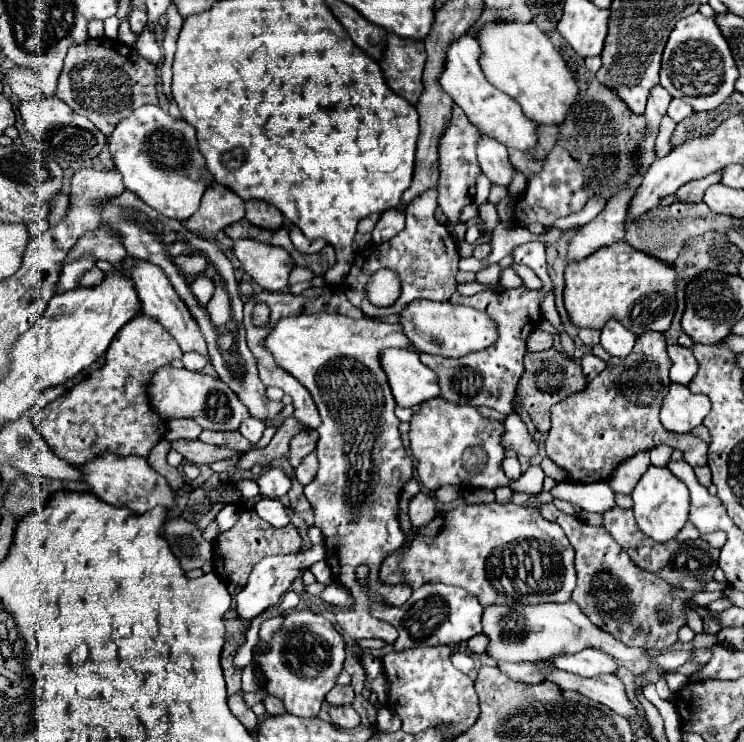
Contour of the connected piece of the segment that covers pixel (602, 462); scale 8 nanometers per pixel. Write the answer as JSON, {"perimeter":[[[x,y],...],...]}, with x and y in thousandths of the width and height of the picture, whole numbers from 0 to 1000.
{"perimeter":[[[867,447],[856,456],[853,472],[840,485],[819,485],[816,496],[794,512],[781,528],[773,528],[773,534],[765,534],[762,539],[754,539],[741,550],[741,580],[733,593],[735,615],[754,631],[759,631],[765,647],[770,650],[802,650],[816,647],[821,636],[829,631],[837,617],[845,617],[862,606],[875,606],[878,601],[897,598],[902,604],[913,604],[929,628],[948,628],[950,625],[950,598],[945,593],[937,593],[931,585],[907,585],[897,582],[886,566],[886,547],[888,539],[897,531],[897,523],[902,518],[899,512],[899,496],[902,485],[894,474],[897,461],[888,447]]]}

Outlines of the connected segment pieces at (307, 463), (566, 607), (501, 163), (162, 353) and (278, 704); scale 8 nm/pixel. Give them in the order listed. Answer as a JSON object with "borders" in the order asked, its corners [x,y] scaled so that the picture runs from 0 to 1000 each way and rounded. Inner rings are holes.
{"borders":[[[[421,609],[418,615],[413,615],[413,617],[405,620],[402,631],[397,631],[397,644],[410,655],[410,652],[415,652],[421,647],[423,636],[426,636],[426,615]]],[[[765,809],[757,814],[724,814],[724,817],[700,817],[700,833],[706,836],[706,852],[700,854],[676,854],[673,838],[684,833],[684,819],[681,817],[665,817],[655,819],[648,827],[649,852],[660,860],[655,881],[665,887],[665,892],[722,892],[722,889],[741,889],[749,881],[762,881],[762,879],[778,879],[789,871],[808,873],[819,884],[829,887],[832,892],[851,892],[864,884],[872,884],[867,873],[845,873],[827,857],[810,852],[802,846],[784,825],[781,819]]],[[[644,181],[644,194],[641,194],[641,213],[647,229],[657,237],[660,245],[681,251],[687,245],[690,224],[681,213],[681,199],[671,194],[668,189],[660,189],[660,183]]],[[[187,423],[157,447],[144,480],[147,488],[136,499],[122,501],[112,515],[42,561],[60,598],[98,628],[120,623],[141,606],[163,615],[198,615],[224,580],[222,569],[200,547],[195,518],[211,496],[246,480],[235,456],[211,431]]],[[[359,935],[359,938],[356,938],[353,949],[356,949],[356,954],[359,954],[359,962],[364,962],[364,965],[372,965],[372,962],[383,960],[383,954],[380,954],[380,946],[378,946],[375,941],[364,938],[364,935]]]]}

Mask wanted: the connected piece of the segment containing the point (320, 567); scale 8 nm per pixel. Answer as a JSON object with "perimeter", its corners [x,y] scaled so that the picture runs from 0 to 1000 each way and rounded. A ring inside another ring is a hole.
{"perimeter":[[[431,755],[429,760],[421,760],[415,768],[423,774],[423,779],[426,779],[429,784],[434,784],[434,787],[445,787],[445,784],[448,784],[445,765],[440,765],[440,757],[437,757],[437,755]]]}

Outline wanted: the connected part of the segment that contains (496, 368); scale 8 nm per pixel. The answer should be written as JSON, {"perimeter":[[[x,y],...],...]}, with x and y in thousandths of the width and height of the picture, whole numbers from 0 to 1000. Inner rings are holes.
{"perimeter":[[[708,326],[691,334],[688,340],[691,352],[695,356],[711,358],[730,385],[724,391],[711,391],[706,385],[687,388],[687,391],[649,391],[638,399],[620,399],[609,396],[603,407],[609,410],[625,410],[641,418],[655,420],[671,447],[671,458],[660,464],[660,469],[652,469],[649,474],[633,474],[620,482],[595,482],[595,480],[579,480],[579,477],[566,477],[566,488],[585,499],[590,507],[590,523],[593,523],[593,536],[609,544],[633,544],[633,547],[657,547],[665,550],[668,555],[687,558],[690,547],[687,539],[692,534],[692,520],[698,507],[703,504],[703,480],[708,474],[706,469],[706,456],[719,445],[722,434],[727,431],[727,407],[730,402],[743,391],[743,380],[735,369],[733,358],[733,332],[727,326]]]}

